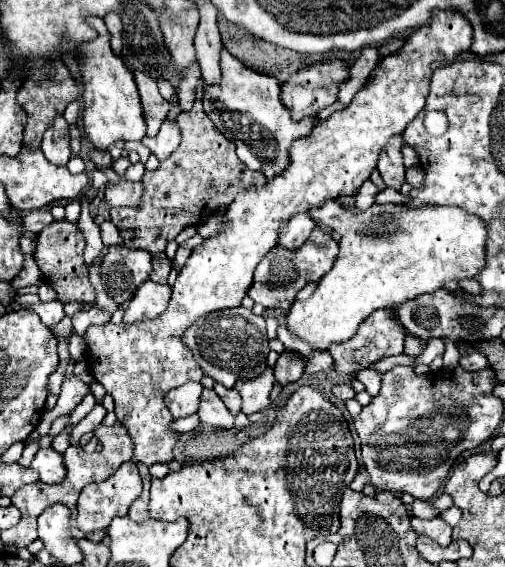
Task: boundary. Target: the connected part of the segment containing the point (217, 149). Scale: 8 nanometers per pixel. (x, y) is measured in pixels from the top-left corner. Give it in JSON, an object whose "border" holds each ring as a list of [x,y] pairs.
{"border":[[[202,90],[196,92],[196,102],[190,112],[182,112],[176,122],[182,130],[182,142],[178,150],[160,162],[154,172],[142,176],[144,200],[138,207],[114,207],[110,220],[120,230],[120,236],[130,248],[146,248],[152,254],[152,280],[166,282],[172,270],[172,262],[164,256],[164,248],[190,224],[198,224],[212,216],[218,206],[228,206],[238,192],[260,188],[266,184],[266,176],[260,170],[250,170],[236,156],[236,146],[218,132],[212,120],[202,110]]]}

